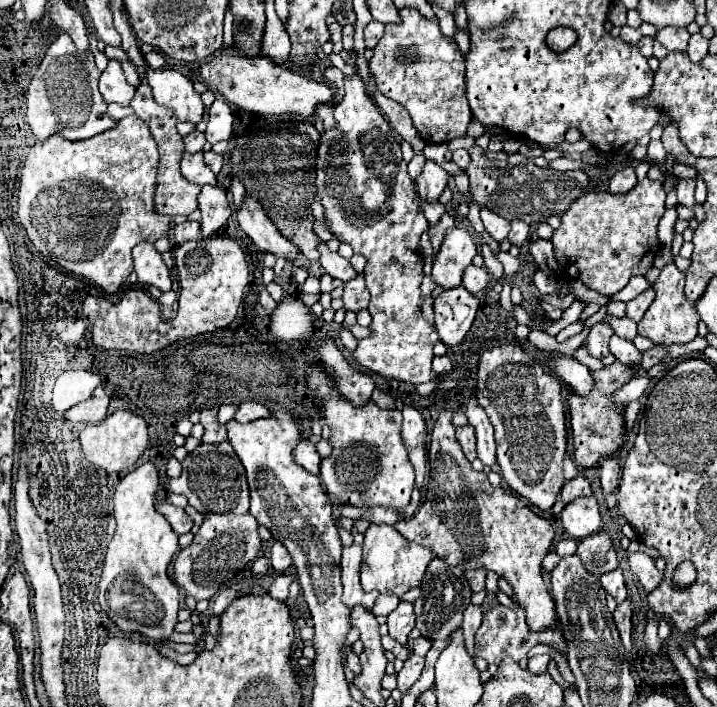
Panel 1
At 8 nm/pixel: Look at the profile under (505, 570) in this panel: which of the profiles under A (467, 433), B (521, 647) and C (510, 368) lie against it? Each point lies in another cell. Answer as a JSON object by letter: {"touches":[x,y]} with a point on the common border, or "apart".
{"A":{"touches":[461,446]},"B":{"touches":[528,625]},"C":{"touches":[524,499]}}

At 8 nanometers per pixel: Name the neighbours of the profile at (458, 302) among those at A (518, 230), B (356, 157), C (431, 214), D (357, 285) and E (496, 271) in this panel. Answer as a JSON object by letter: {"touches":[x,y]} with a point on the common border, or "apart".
{"A":"apart","B":{"touches":[436,332]},"C":"apart","D":"apart","E":"apart"}

